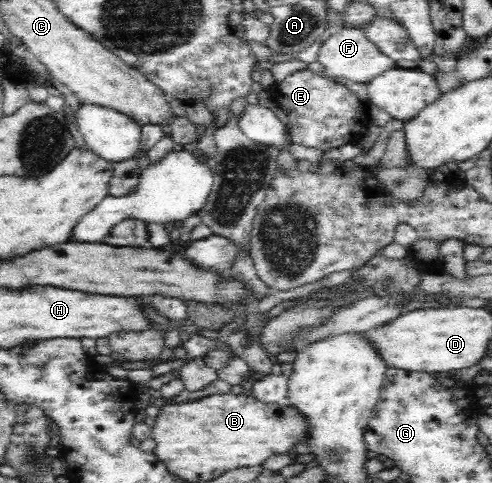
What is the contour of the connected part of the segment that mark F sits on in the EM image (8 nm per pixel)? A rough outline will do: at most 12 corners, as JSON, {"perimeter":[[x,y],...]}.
{"perimeter":[[339,26],[316,62],[324,76],[366,84],[396,66],[364,27]]}

